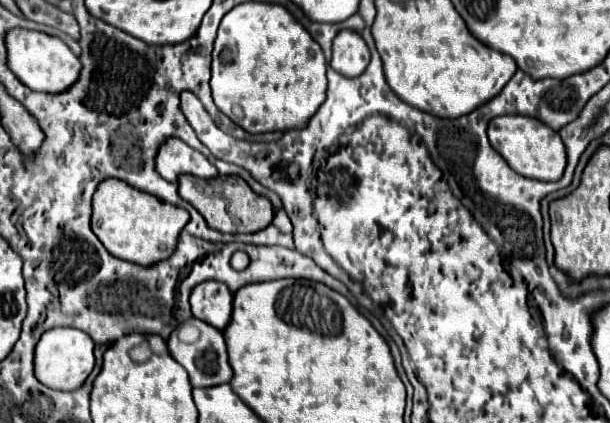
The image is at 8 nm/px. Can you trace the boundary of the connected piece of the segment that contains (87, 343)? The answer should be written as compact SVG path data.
M53 328L47 330L35 348L35 376L53 390L77 390L83 386L87 376L95 368L95 356L93 356L95 342L89 334L83 334L83 330L77 328Z

